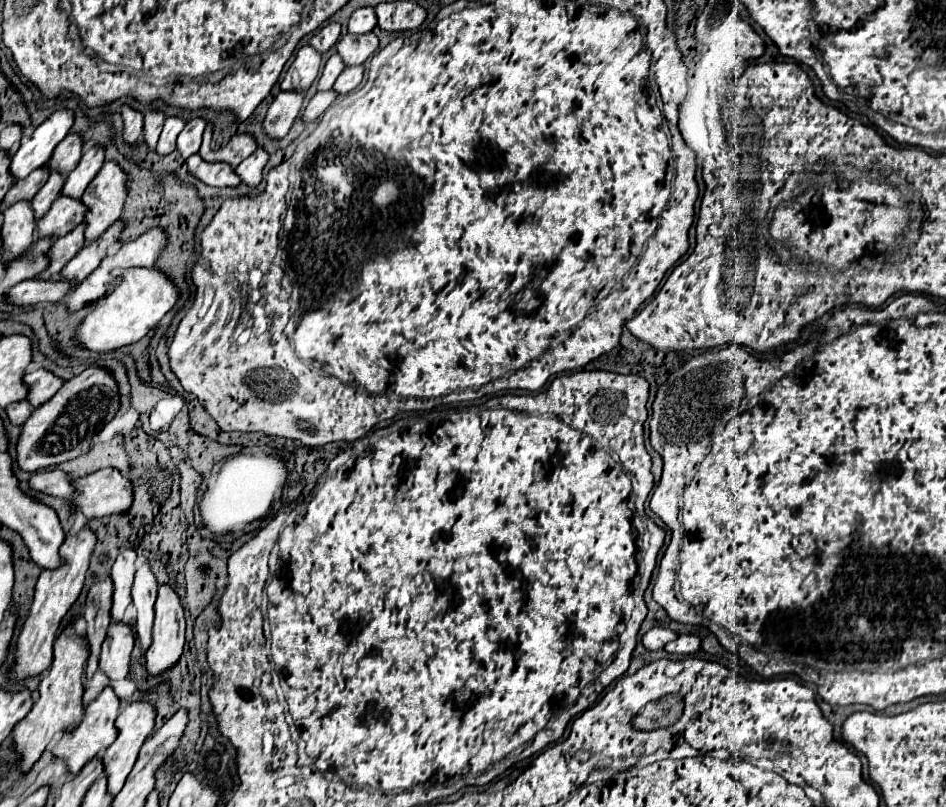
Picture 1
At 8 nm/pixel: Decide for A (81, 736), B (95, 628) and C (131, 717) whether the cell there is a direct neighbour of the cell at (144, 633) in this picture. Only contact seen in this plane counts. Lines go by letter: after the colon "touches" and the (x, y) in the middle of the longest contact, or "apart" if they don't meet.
A: apart
B: apart
C: apart

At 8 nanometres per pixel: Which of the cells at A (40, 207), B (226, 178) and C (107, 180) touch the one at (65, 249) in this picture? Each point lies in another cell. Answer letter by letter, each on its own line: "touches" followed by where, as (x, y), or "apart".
A: apart
B: apart
C: touches (83, 232)

